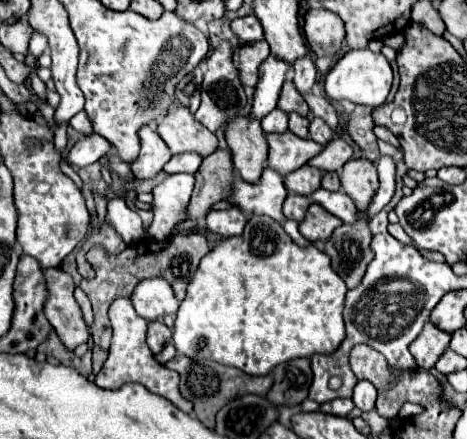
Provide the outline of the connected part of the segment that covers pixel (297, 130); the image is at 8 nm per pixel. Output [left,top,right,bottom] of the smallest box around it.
[289,114,309,138]

